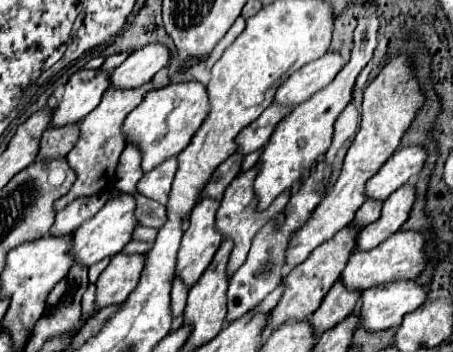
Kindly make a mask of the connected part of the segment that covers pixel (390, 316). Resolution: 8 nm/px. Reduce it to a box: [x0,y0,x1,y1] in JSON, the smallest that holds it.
[356,282,426,332]

